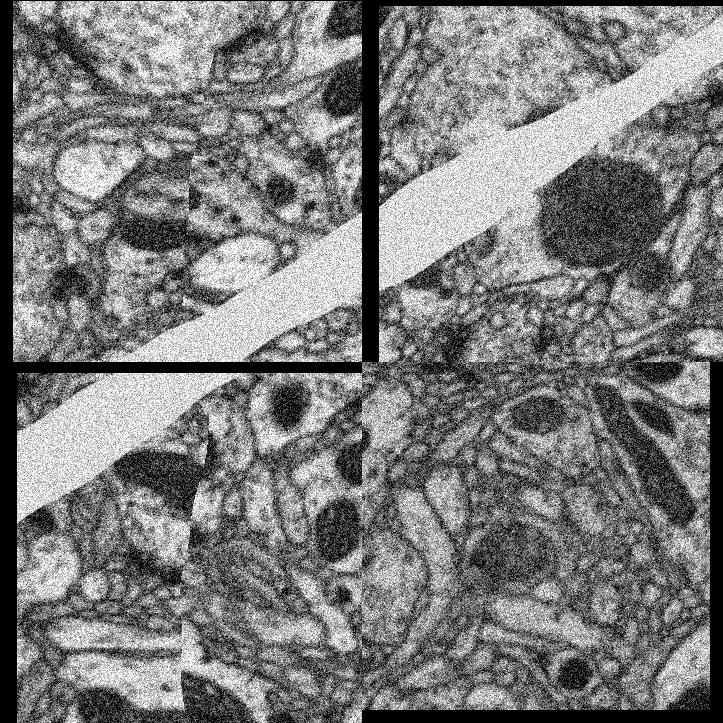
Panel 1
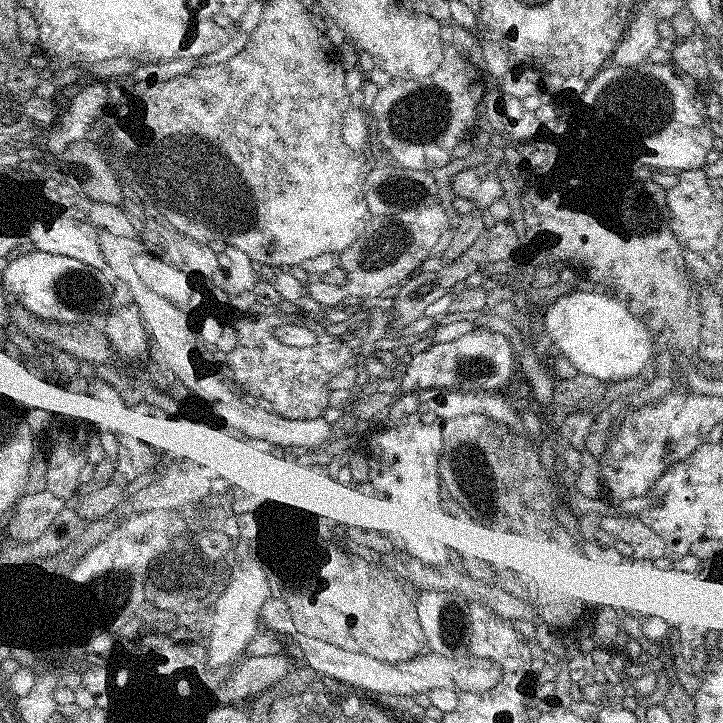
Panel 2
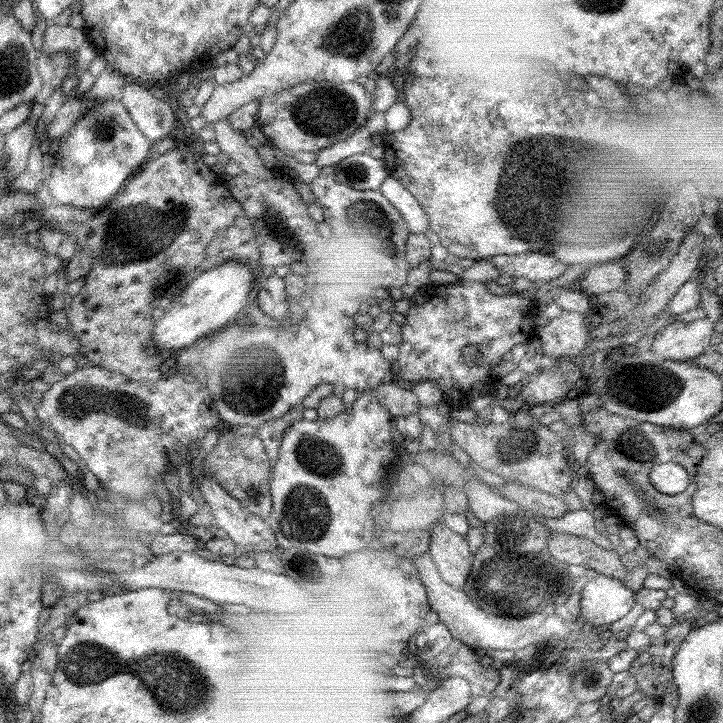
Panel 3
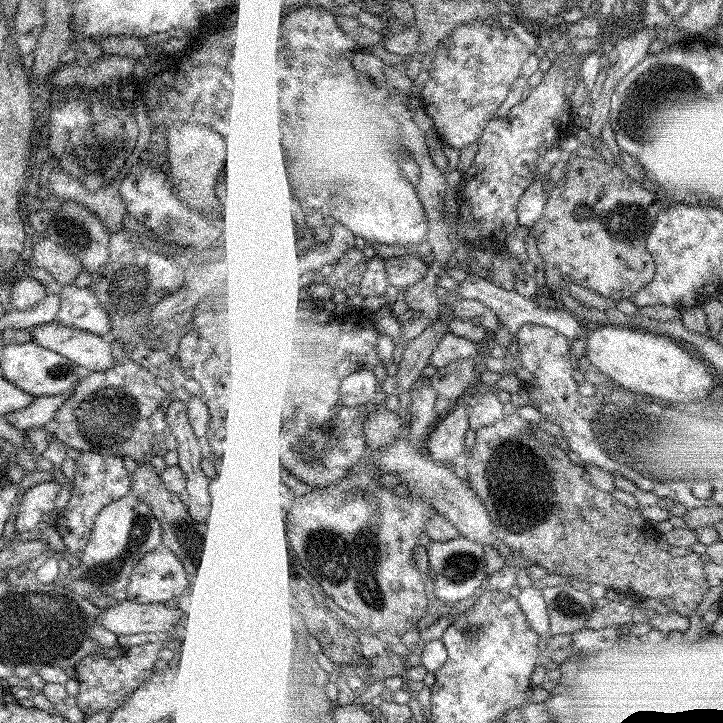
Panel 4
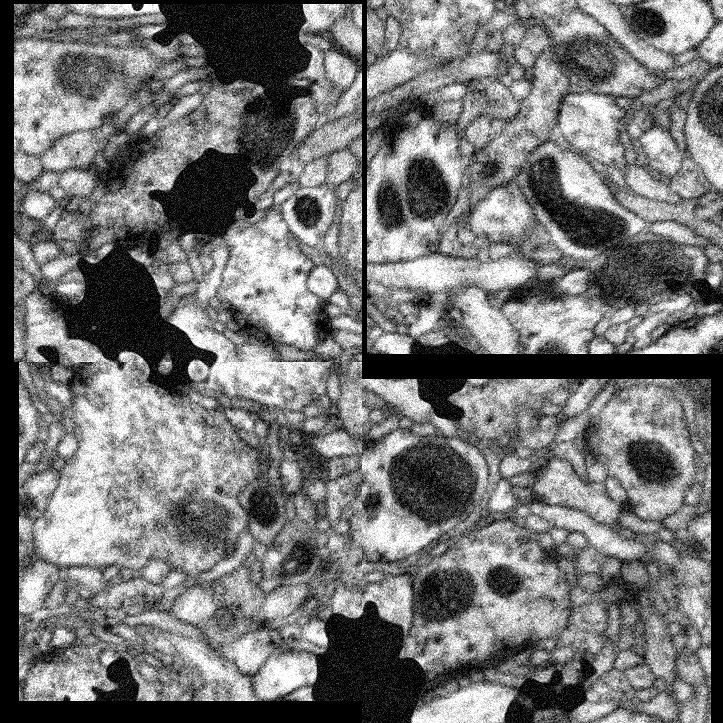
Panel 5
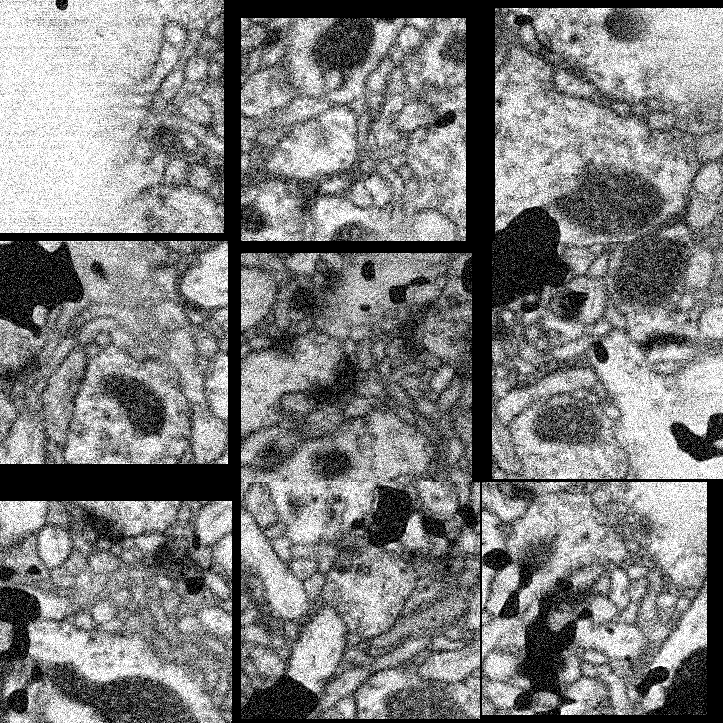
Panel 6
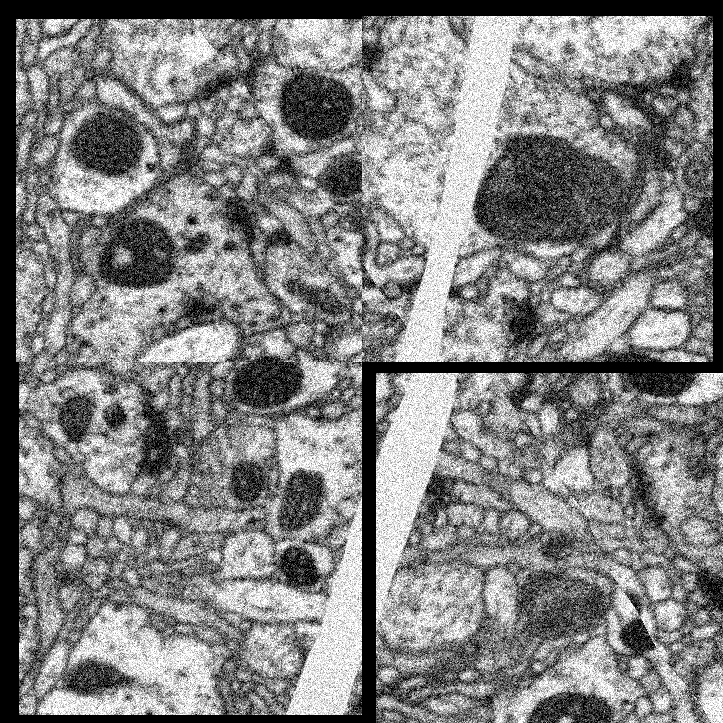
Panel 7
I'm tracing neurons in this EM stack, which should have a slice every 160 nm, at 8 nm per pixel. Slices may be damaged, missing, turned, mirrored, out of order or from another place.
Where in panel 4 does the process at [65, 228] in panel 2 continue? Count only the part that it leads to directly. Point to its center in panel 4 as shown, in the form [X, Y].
[89, 351]

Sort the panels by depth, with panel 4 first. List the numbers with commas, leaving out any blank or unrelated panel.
4, 5, 2, 7, 3, 1, 6

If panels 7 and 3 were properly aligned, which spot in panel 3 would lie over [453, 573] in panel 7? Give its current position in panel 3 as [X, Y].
[410, 558]

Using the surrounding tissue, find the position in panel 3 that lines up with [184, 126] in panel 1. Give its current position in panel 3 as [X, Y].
[180, 106]

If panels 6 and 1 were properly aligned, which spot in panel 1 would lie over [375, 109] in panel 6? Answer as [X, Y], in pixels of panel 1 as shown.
[396, 56]

